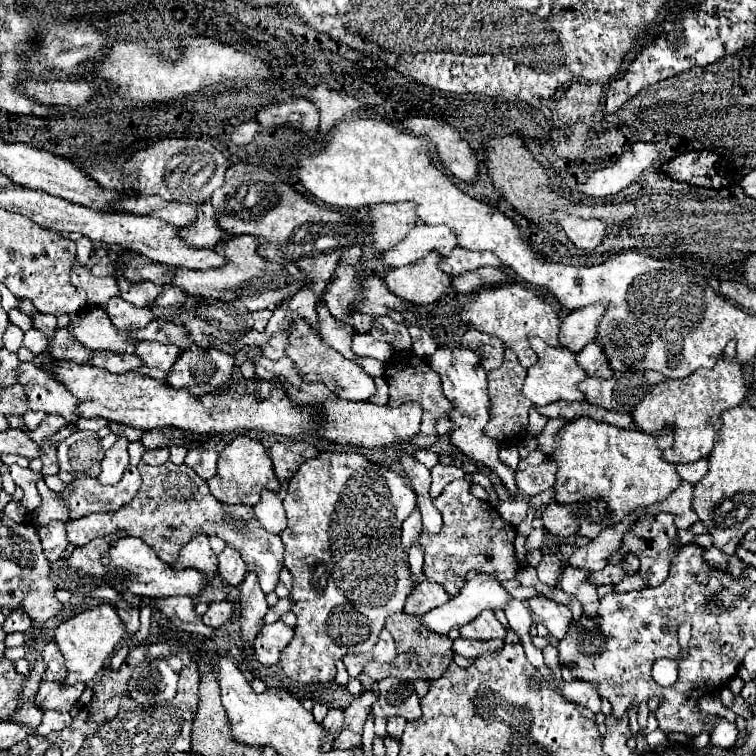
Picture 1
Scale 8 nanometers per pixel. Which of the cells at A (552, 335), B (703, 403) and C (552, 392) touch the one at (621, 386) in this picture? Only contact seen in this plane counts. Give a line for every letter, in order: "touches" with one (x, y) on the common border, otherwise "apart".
A: apart
B: touches (646, 394)
C: touches (581, 390)

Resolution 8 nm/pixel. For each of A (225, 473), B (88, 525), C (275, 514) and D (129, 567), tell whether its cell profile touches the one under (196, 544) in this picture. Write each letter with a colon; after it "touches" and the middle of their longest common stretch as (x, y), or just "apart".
A: apart
B: touches (187, 542)
C: apart
D: touches (193, 569)

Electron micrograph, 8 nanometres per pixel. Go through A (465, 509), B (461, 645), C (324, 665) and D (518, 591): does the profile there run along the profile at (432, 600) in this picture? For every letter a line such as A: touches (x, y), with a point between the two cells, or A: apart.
A: touches (441, 585)
B: apart
C: touches (408, 597)
D: apart

